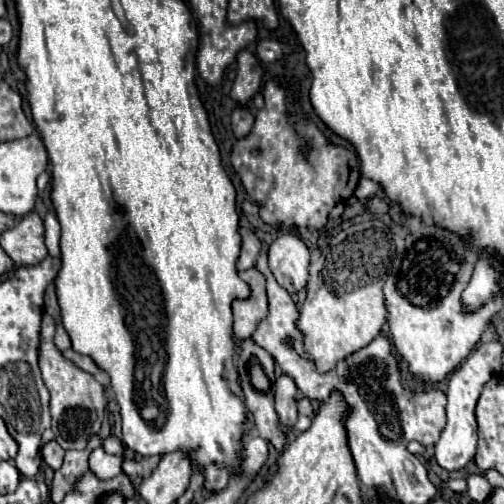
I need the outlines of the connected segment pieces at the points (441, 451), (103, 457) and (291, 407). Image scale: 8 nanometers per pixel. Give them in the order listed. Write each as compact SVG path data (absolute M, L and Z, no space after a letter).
M489 341L477 347L461 367L447 381L447 425L441 431L439 441L435 443L435 461L443 469L463 469L477 453L477 423L475 423L475 405L479 399L479 391L487 379L501 373L501 353L503 343Z
M95 449L89 455L89 467L91 467L91 471L95 471L95 475L99 475L99 479L111 479L111 477L115 477L115 475L119 475L123 471L121 463L123 463L124 459L133 458L134 455L119 457L117 455L109 455L103 449Z
M281 375L275 381L275 411L279 415L281 425L285 425L287 429L295 427L297 421L297 387L293 383L293 379L287 379L287 375Z

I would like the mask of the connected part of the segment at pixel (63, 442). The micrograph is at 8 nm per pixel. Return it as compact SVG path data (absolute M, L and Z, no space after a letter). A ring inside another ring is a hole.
M43 315L41 321L41 345L39 345L39 367L45 387L51 393L51 427L55 433L55 441L67 451L67 449L85 449L87 439L101 429L101 421L105 417L105 387L87 371L79 369L75 363L63 357L63 353L55 347L53 335L55 335L55 321L49 315Z

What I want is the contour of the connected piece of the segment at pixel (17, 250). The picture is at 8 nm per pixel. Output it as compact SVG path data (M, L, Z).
M31 211L13 229L1 235L1 247L17 265L39 265L47 257L43 233L43 219Z

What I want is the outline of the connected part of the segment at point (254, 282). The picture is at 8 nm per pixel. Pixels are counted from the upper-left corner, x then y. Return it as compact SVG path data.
M255 267L241 271L239 277L251 287L251 295L247 299L233 301L233 337L243 341L253 335L255 323L267 317L267 293L265 279L259 275L259 271L255 271Z

